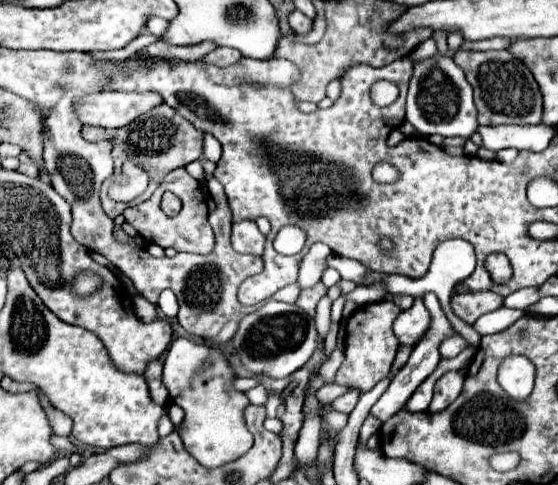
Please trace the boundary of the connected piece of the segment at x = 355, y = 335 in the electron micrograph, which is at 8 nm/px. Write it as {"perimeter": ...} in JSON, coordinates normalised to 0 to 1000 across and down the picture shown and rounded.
{"perimeter":[[[685,619],[643,633],[625,656],[618,672],[618,742],[604,763],[600,788],[643,800],[651,808],[665,804],[683,779],[690,779],[708,742],[715,701],[704,689],[704,660],[717,647],[717,637],[703,623]]]}

